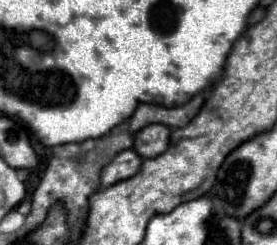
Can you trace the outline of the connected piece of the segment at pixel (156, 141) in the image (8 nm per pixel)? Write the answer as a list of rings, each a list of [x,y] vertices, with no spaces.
[[[147,125],[147,127],[143,127],[141,131],[135,133],[135,145],[133,145],[133,149],[143,159],[157,157],[159,153],[163,153],[167,149],[169,133],[171,131],[165,125]]]

